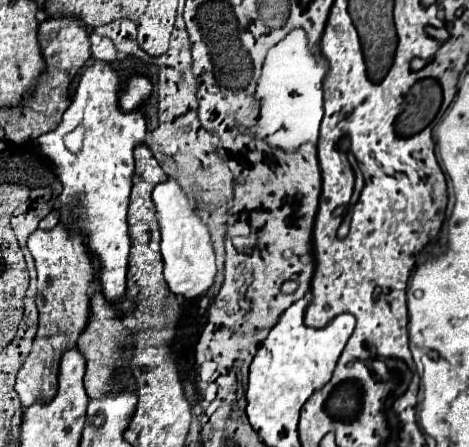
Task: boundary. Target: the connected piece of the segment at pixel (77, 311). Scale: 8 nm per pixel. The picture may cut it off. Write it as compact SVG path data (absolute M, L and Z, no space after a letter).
M56 225L50 231L36 229L28 239L28 249L36 261L38 271L36 305L40 311L40 327L34 339L34 347L26 363L20 367L14 385L24 411L38 401L48 403L56 395L60 357L64 351L76 347L78 337L88 325L94 283L94 265L90 261L90 255L86 253L82 241L78 237L70 239L68 231L62 225Z

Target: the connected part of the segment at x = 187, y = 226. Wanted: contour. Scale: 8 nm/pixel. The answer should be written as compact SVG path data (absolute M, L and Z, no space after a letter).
M168 179L166 183L158 183L152 191L152 201L156 205L158 213L158 225L160 225L160 251L164 259L164 279L172 293L184 295L186 299L198 297L204 291L208 291L216 277L216 261L214 251L210 243L208 227L200 221L200 217L194 213L194 207L188 203L188 197L180 189L180 185L174 179Z

